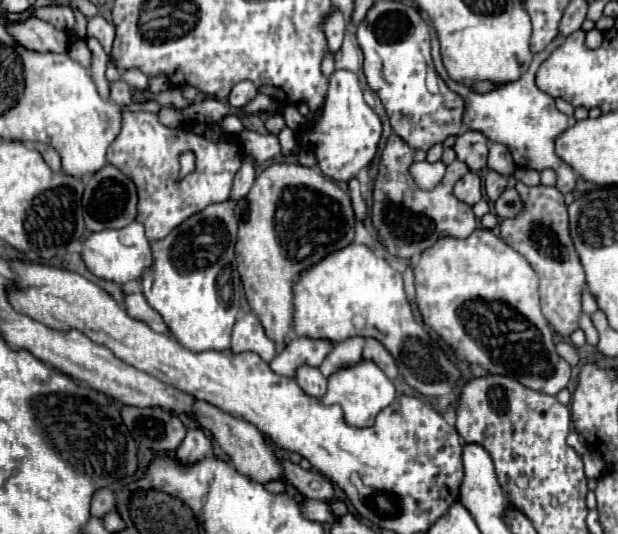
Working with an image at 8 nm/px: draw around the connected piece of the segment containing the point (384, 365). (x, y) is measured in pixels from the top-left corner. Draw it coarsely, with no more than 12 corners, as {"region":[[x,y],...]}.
{"region":[[375,338],[365,340],[363,360],[375,362],[387,378],[397,376],[393,356]]}

